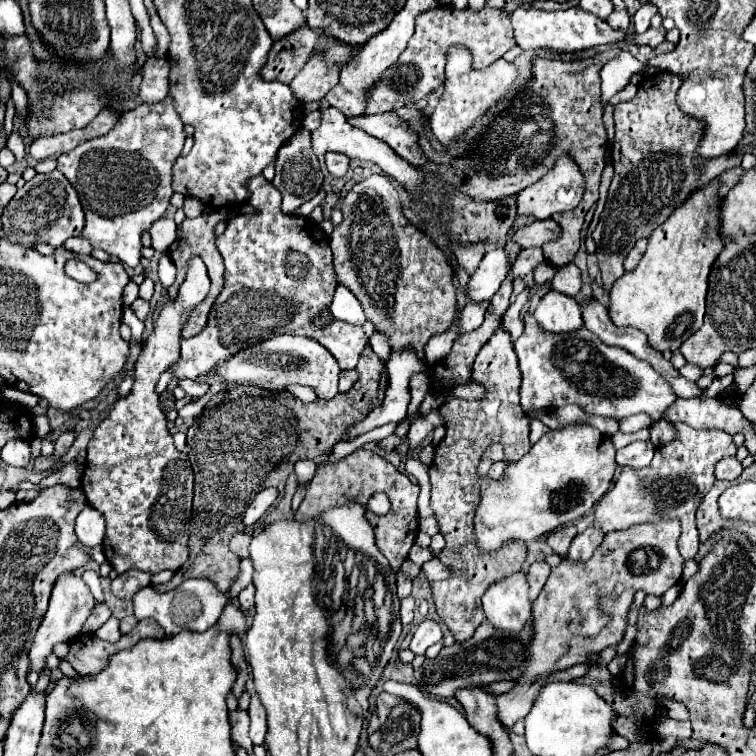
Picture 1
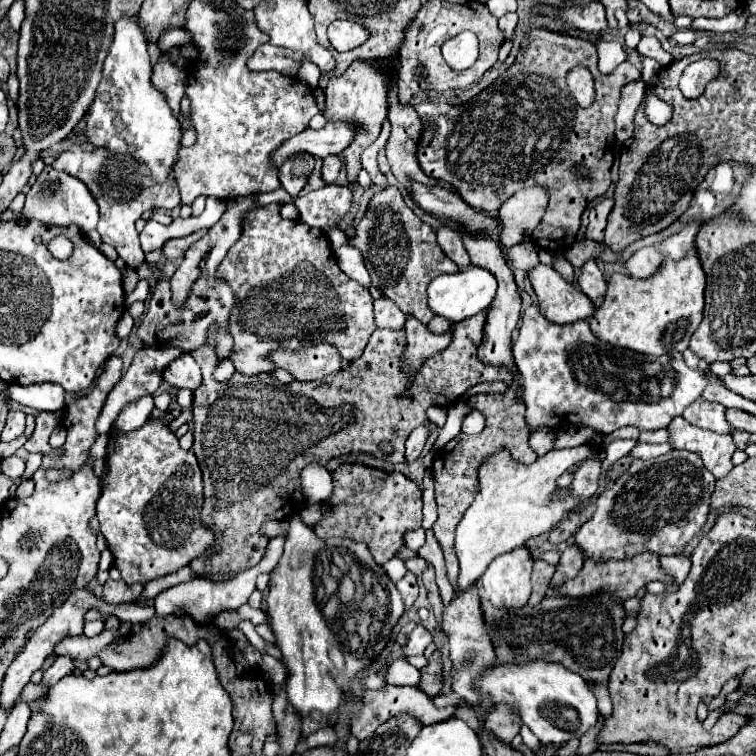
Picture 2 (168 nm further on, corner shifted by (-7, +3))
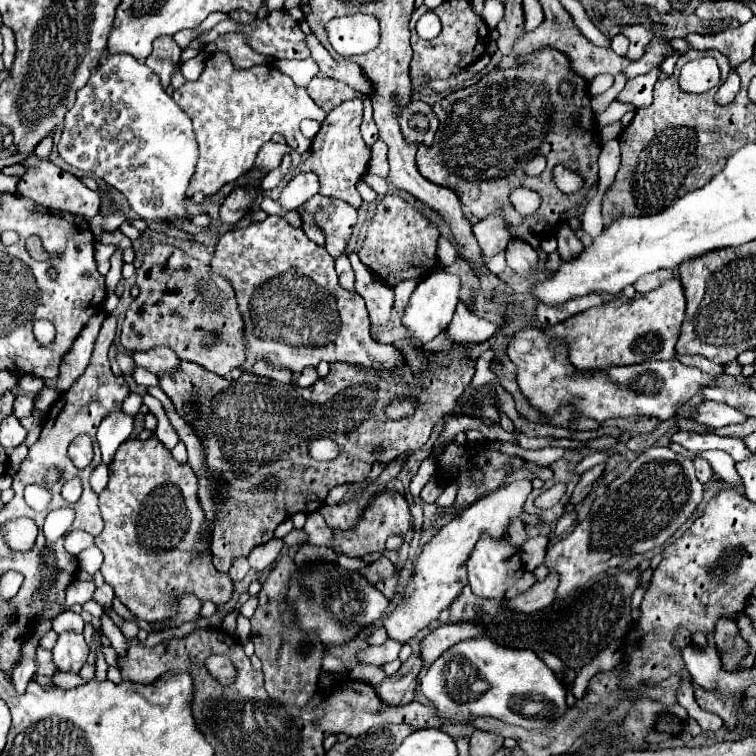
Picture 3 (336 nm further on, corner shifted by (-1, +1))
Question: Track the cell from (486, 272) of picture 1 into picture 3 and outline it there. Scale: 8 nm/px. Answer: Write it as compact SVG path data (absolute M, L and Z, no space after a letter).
M433 271L427 275L427 279L421 279L417 289L411 293L401 317L401 325L407 329L409 337L425 345L449 325L457 301L459 301L459 279L447 271Z

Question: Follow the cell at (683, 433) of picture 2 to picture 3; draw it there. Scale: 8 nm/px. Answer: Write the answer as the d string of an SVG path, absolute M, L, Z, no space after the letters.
M695 459L695 475L699 481L709 481L713 477L713 469L705 459Z

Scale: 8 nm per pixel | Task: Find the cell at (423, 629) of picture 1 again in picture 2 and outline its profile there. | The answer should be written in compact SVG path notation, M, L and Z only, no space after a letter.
M417 625L409 637L409 643L403 647L403 653L405 655L423 655L429 643L433 643L433 635L429 633L429 629L423 625Z

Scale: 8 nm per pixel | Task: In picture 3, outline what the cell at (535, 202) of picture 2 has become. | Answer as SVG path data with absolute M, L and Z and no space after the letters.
M491 215L479 223L473 225L473 235L479 243L479 249L483 253L483 259L489 259L501 251L505 251L507 239L511 237L509 231L503 225L501 215Z

